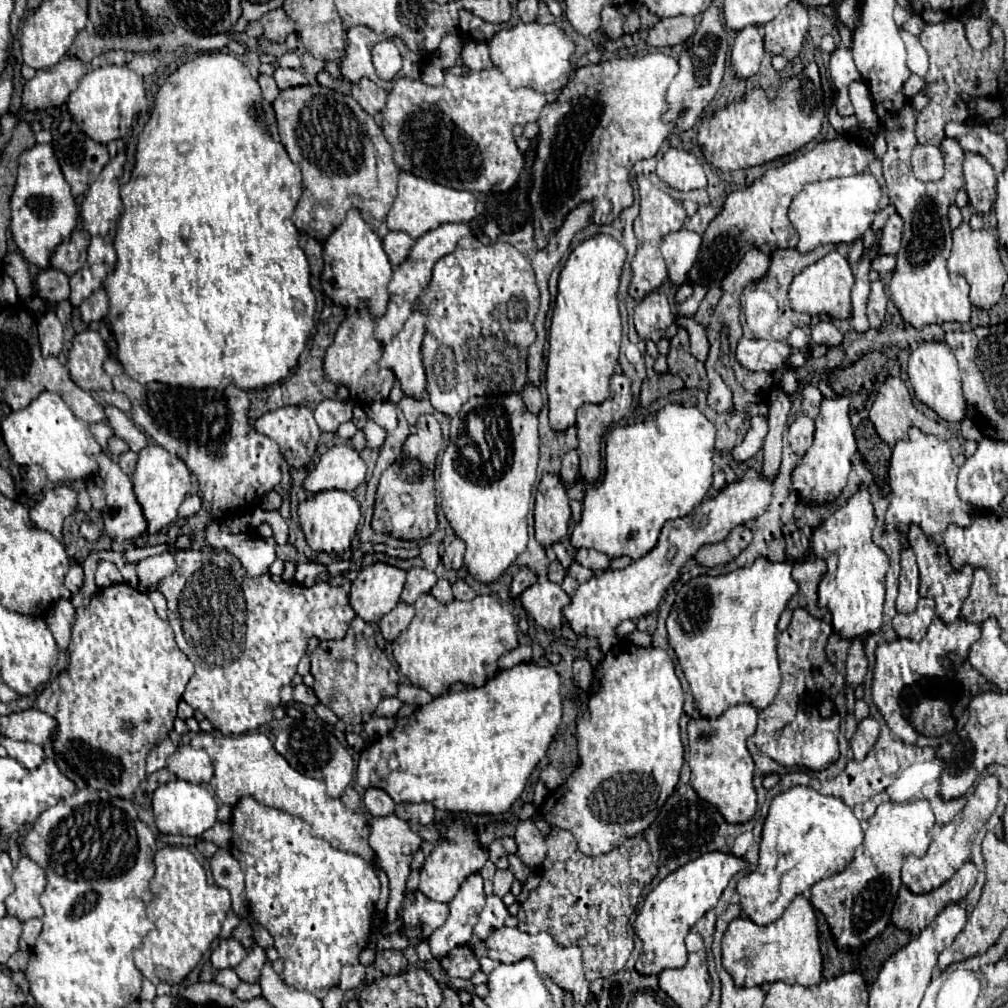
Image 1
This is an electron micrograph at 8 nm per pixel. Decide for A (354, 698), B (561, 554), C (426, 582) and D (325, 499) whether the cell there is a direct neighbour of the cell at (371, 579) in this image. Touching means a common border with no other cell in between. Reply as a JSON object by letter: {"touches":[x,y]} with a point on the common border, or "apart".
{"A":{"touches":[363,619]},"B":"apart","C":{"touches":[403,586]},"D":"apart"}

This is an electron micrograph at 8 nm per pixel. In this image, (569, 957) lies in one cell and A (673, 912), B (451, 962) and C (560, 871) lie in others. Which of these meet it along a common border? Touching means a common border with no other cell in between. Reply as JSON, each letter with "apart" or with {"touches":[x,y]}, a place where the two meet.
{"A":"apart","B":{"touches":[474,951]},"C":{"touches":[560,946]}}

